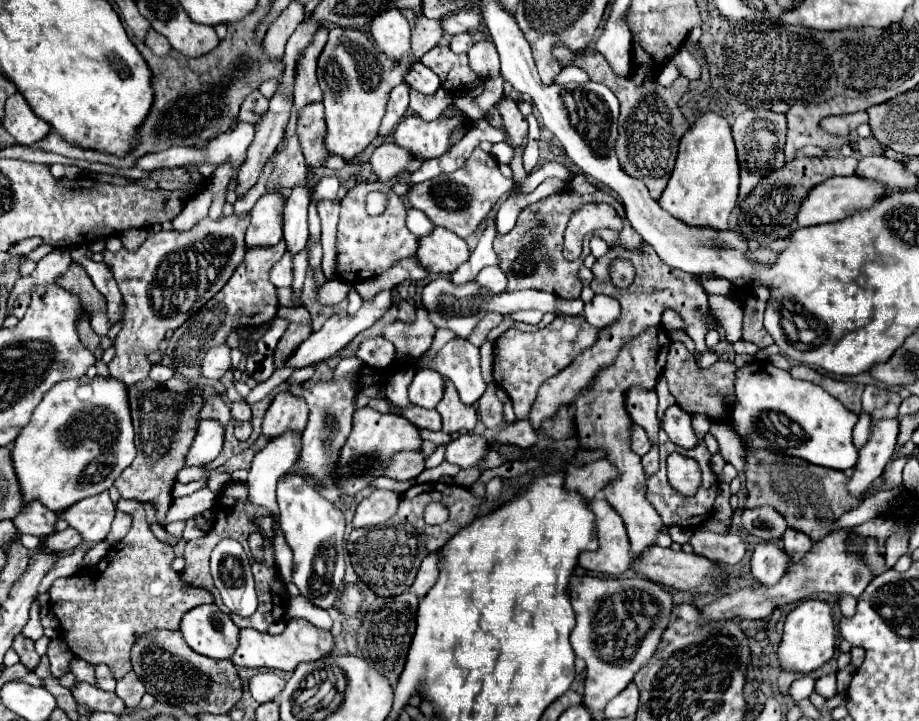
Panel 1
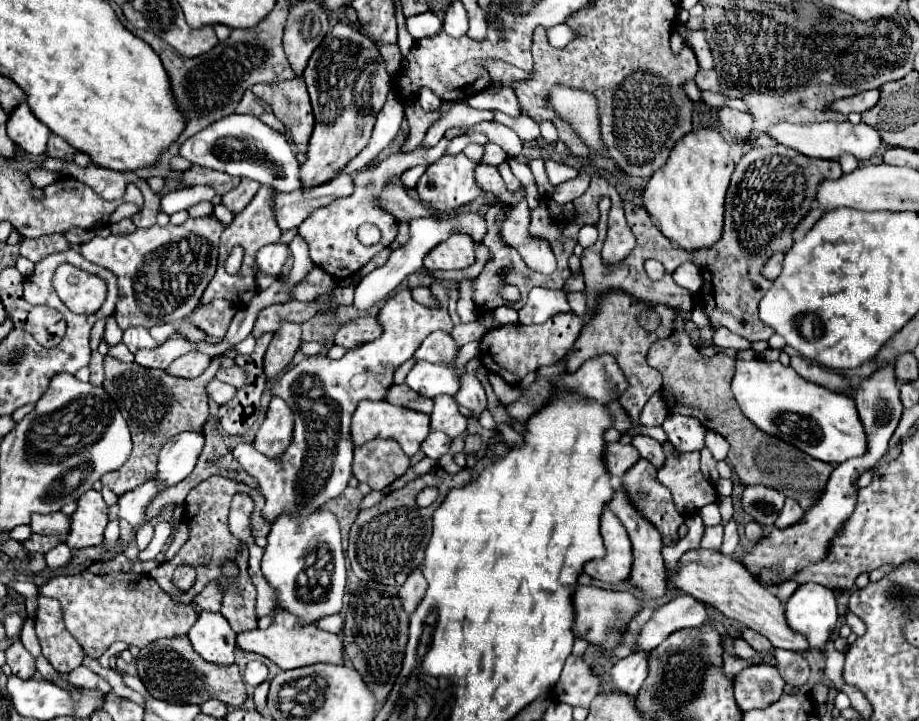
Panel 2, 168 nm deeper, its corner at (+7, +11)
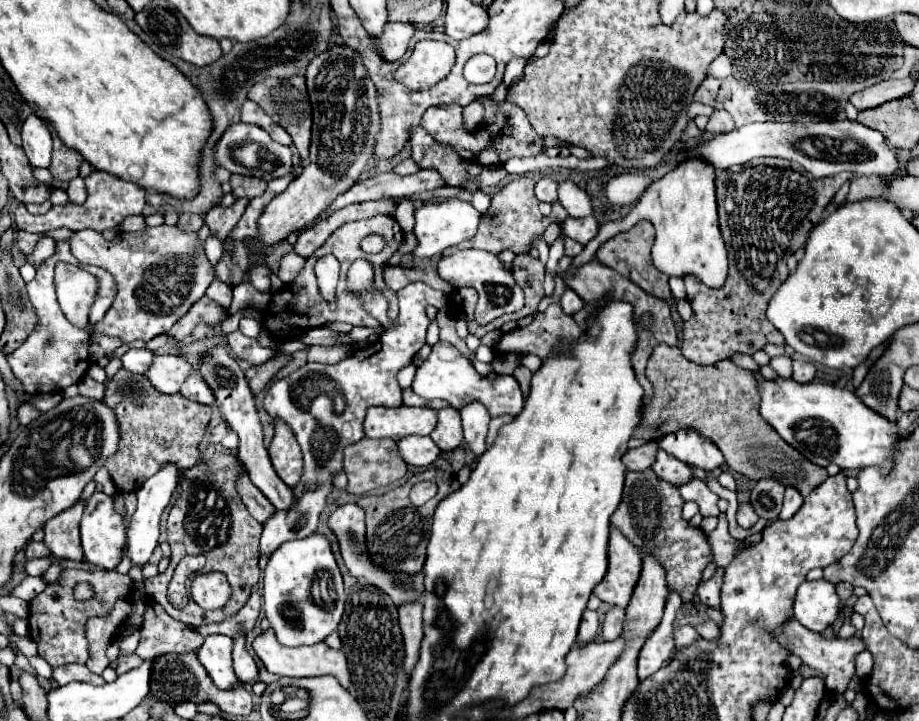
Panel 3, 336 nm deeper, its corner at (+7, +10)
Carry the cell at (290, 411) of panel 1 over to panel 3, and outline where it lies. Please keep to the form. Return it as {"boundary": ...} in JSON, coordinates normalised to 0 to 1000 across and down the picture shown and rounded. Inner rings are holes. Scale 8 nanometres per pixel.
{"boundary":[[[299,583],[299,605],[293,619],[293,632],[304,663],[314,674],[323,674],[330,652],[328,621],[308,583]]]}

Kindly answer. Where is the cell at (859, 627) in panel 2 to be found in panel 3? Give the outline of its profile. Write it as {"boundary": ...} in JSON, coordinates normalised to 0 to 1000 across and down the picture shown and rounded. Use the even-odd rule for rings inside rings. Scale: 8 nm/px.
{"boundary":[[[941,902],[941,904],[937,904],[937,910],[933,910],[933,940],[941,946],[941,940],[948,935],[948,929],[950,929],[950,913]]]}

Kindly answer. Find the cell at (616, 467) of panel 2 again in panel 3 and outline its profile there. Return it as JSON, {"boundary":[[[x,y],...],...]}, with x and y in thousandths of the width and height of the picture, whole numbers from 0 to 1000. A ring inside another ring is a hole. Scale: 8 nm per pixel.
{"boundary":[[[706,613],[706,616],[697,619],[697,621],[684,624],[684,630],[678,632],[678,641],[682,644],[684,652],[691,652],[691,655],[708,649],[711,641],[713,641],[713,635],[715,635],[715,624],[717,624],[715,613]]]}

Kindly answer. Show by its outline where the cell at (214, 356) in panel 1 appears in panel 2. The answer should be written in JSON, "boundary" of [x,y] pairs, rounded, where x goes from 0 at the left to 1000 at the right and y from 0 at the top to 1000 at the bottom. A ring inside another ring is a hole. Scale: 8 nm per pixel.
{"boundary":[[[206,487],[197,495],[193,495],[184,509],[182,509],[182,517],[186,520],[193,520],[193,523],[203,523],[203,526],[210,526],[210,523],[217,523],[230,503],[230,495],[219,490],[219,487]]]}

